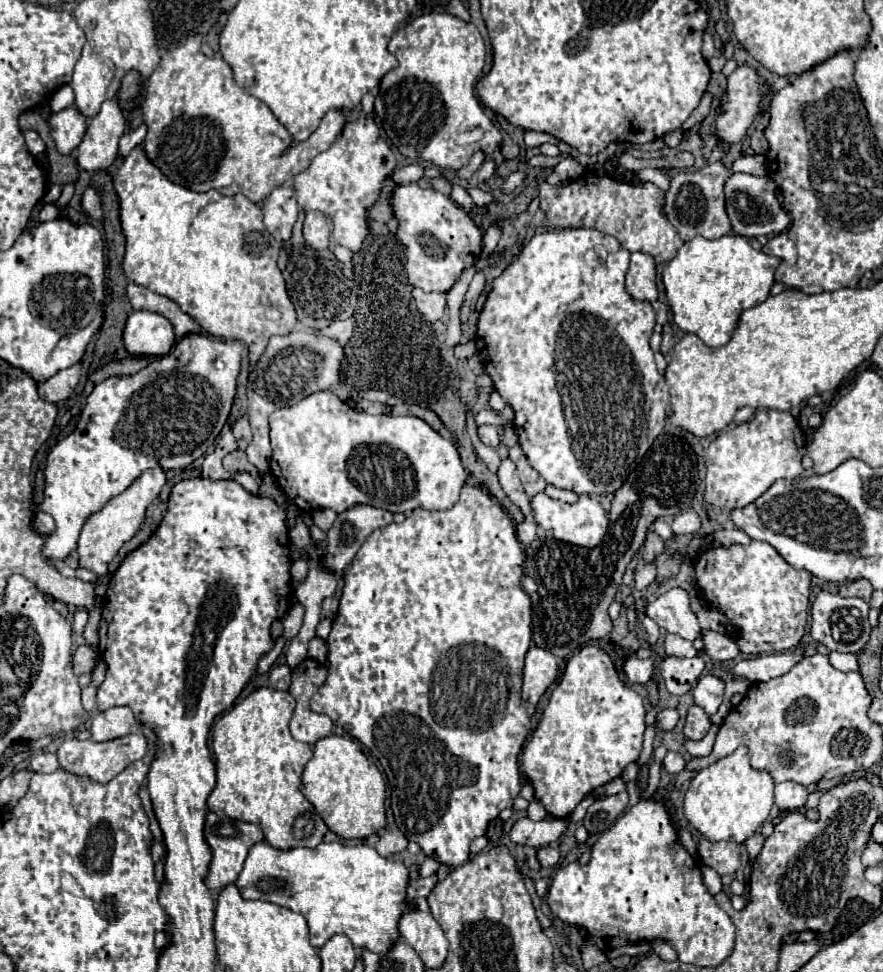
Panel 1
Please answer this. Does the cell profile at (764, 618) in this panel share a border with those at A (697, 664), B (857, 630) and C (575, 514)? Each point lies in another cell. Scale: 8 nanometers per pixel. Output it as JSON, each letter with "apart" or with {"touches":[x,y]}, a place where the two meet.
{"A":"apart","B":{"touches":[810,603]},"C":"apart"}

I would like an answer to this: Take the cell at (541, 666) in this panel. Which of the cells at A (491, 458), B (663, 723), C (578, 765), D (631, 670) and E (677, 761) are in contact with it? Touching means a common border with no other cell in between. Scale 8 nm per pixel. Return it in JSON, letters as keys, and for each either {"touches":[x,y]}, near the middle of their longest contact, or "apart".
{"A":"apart","B":"apart","C":{"touches":[558,678]},"D":"apart","E":"apart"}

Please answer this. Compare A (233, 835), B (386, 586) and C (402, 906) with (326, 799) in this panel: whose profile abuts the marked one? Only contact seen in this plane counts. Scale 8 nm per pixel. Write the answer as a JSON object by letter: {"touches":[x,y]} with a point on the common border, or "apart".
{"A":"apart","B":{"touches":[368,755]},"C":{"touches":[351,842]}}

